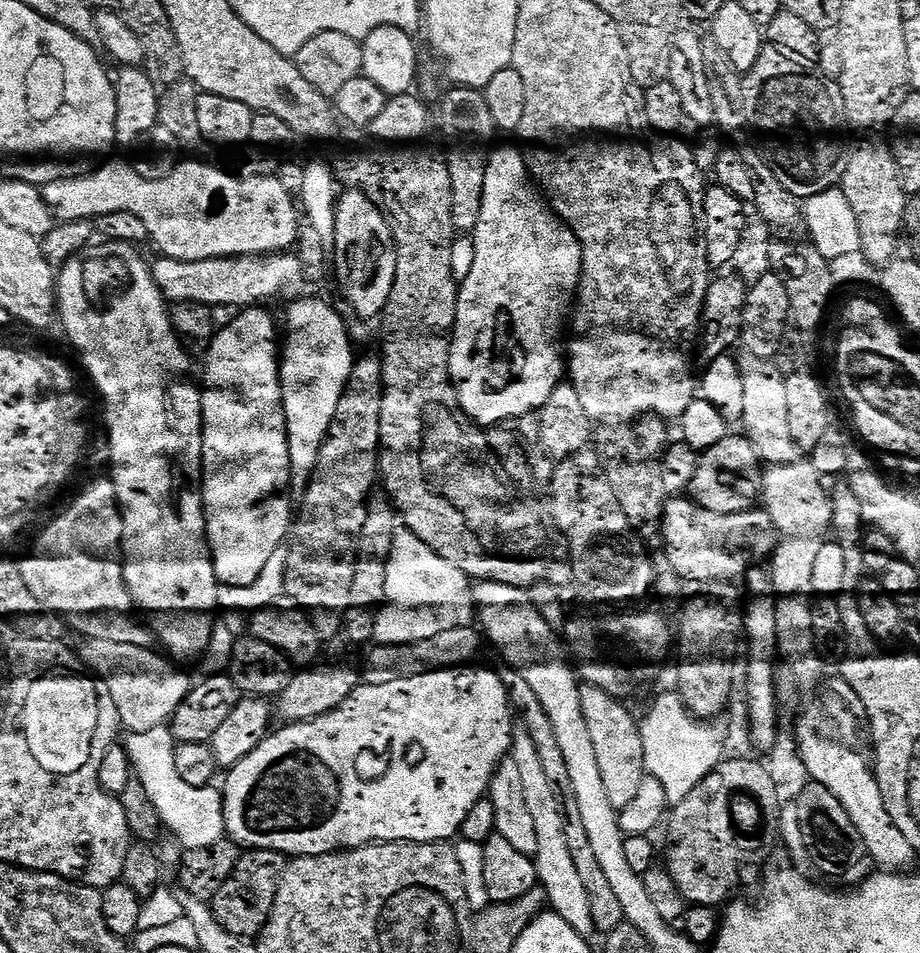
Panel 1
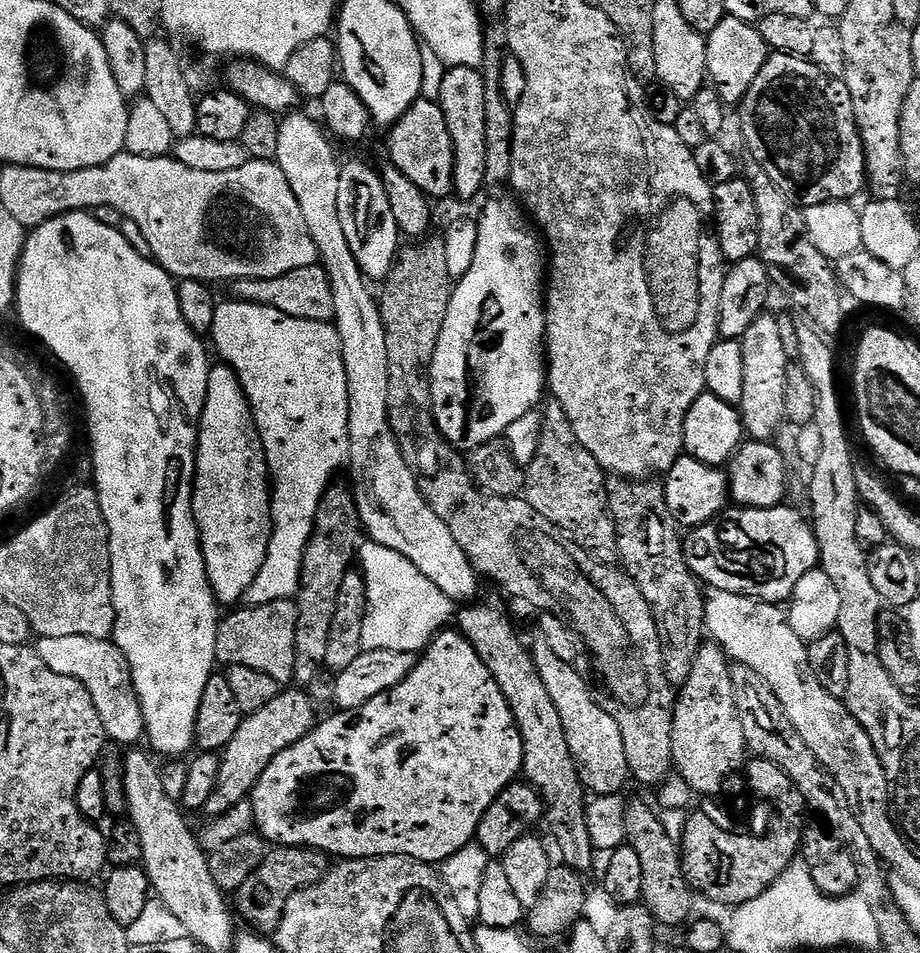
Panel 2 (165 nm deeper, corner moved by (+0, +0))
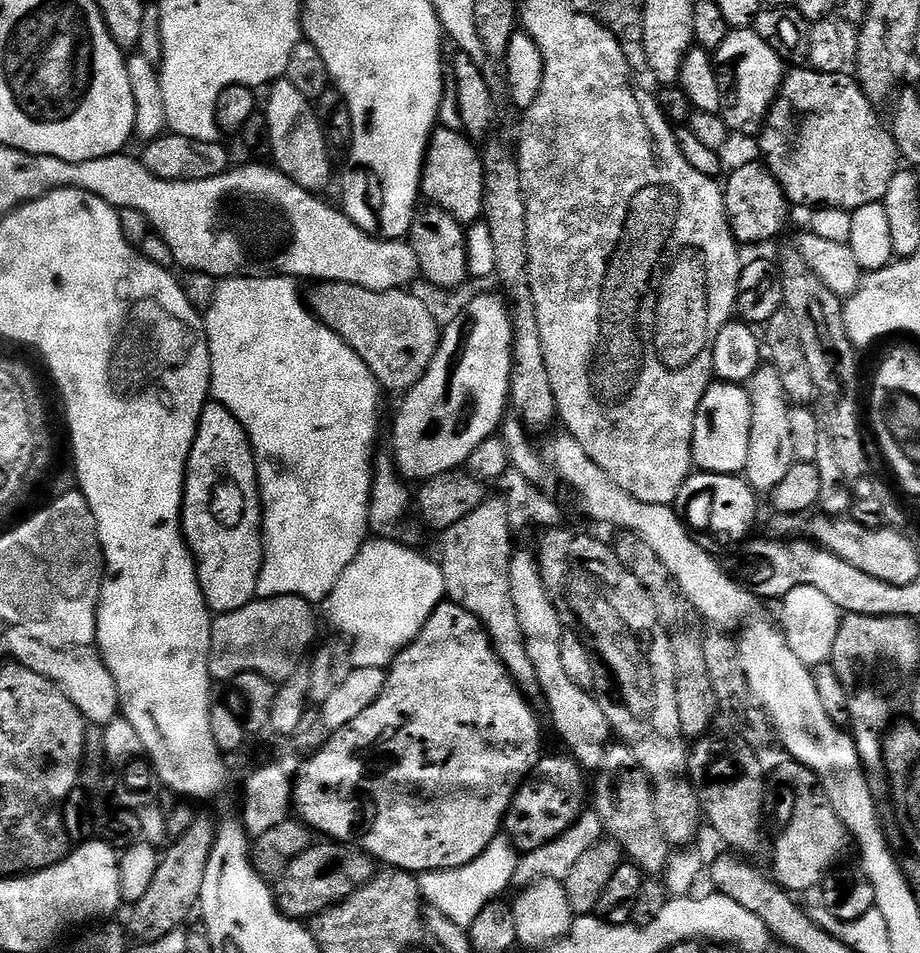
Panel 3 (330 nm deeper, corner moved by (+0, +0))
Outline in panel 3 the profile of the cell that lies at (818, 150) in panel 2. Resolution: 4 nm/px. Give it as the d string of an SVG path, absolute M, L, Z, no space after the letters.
M808 66L785 75L780 93L772 103L764 127L758 133L763 163L774 174L793 205L805 204L808 210L843 208L853 210L868 203L881 203L890 180L898 171L898 153L891 131L880 121L877 109L851 75L820 73Z

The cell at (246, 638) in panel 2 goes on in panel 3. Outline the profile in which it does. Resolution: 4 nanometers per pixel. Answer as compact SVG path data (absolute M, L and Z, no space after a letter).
M265 596L251 600L249 604L233 612L219 613L212 621L212 637L208 655L209 676L216 682L235 681L236 676L243 672L257 672L277 682L290 678L290 674L294 674L294 670L301 667L303 660L300 659L304 655L305 659L310 649L317 643L316 616L312 613L312 608L313 605L309 601L297 596Z

